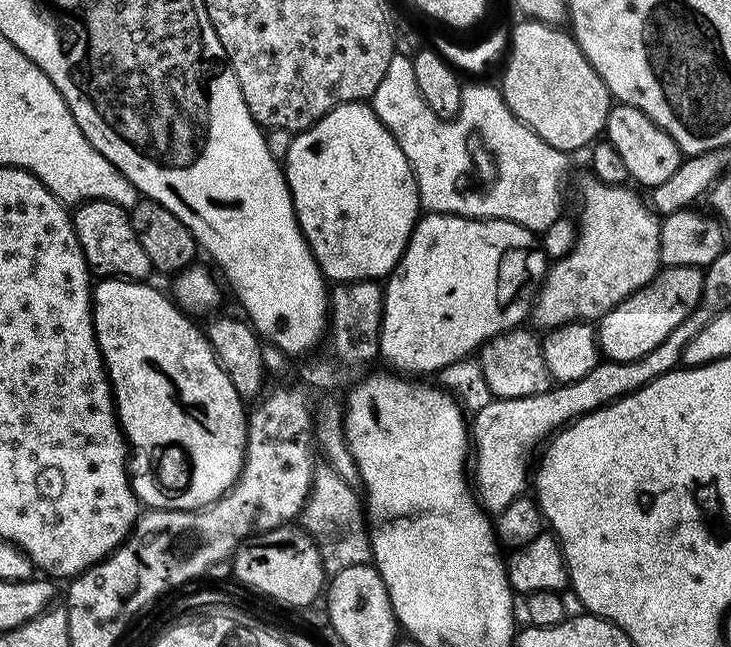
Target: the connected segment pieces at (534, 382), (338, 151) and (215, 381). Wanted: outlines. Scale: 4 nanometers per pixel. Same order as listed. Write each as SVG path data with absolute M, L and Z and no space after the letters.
M524 326L511 328L479 349L478 363L493 397L526 398L542 394L553 387L554 381L548 373L541 337L536 337L535 331L527 332L526 329Z
M371 103L340 104L305 132L293 135L288 153L282 156L284 178L292 194L296 222L316 258L316 265L332 282L375 280L387 277L400 262L421 215L416 176L398 141L376 117Z
M123 278L101 279L94 288L92 325L96 331L96 345L100 348L100 355L104 358L104 368L108 372L108 382L112 385L114 407L130 449L128 475L134 494L140 499L141 505L152 510L190 512L215 504L240 479L240 471L244 468L244 447L248 445L245 401L238 394L234 382L230 382L228 372L216 361L212 343L208 340L207 335L201 329L199 332L191 324L193 321L167 295L164 297L158 289L151 288L150 285L151 283L148 282L137 282Z

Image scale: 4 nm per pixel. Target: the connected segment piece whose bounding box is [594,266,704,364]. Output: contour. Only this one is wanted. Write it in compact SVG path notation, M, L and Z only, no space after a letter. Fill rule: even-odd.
M661 267L645 288L630 294L618 306L604 313L595 325L597 345L609 361L625 364L640 360L657 348L673 330L697 311L704 290L704 273L698 268Z

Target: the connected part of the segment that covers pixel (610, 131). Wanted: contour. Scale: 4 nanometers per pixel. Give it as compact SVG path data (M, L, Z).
M617 103L608 112L608 126L606 129L606 139L618 150L618 158L626 162L626 170L629 177L640 184L645 184L648 190L657 188L678 166L682 163L682 153L674 138L666 134L642 110L638 110L629 104Z

